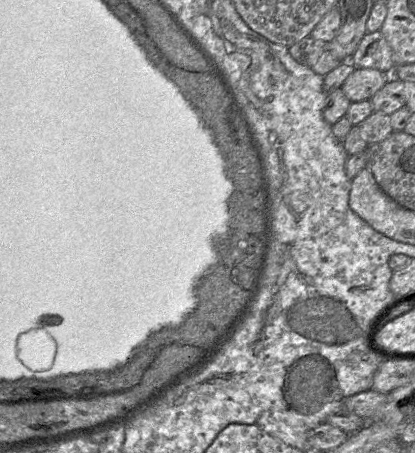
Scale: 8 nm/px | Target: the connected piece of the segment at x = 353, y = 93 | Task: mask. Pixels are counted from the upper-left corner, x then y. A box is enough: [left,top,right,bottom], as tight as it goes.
[340,68,390,102]

